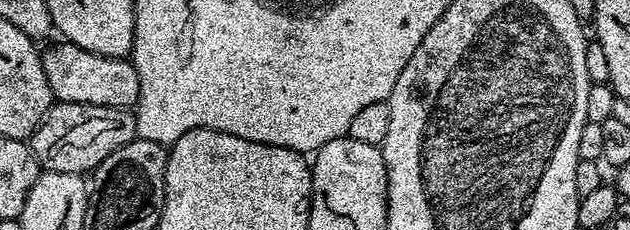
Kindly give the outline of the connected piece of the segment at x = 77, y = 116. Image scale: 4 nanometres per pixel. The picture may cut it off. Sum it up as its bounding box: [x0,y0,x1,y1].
[28,102,138,176]

